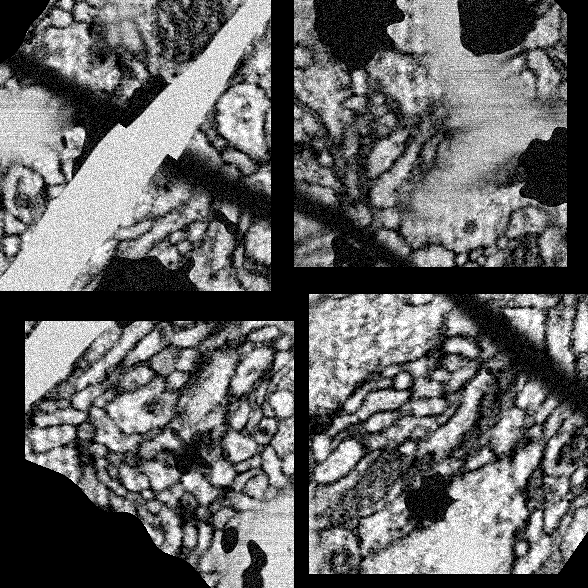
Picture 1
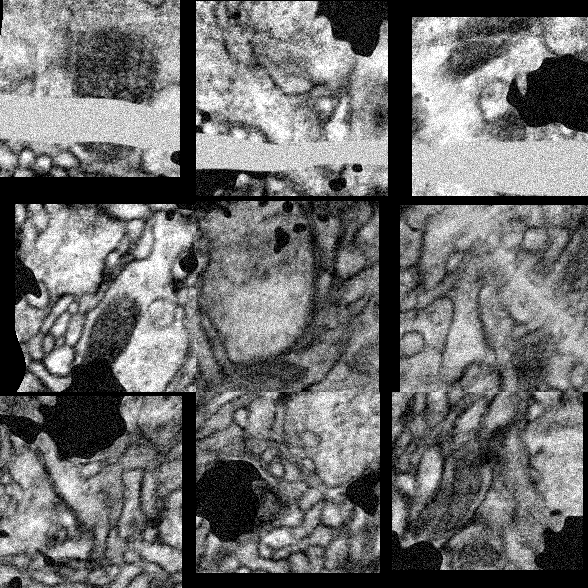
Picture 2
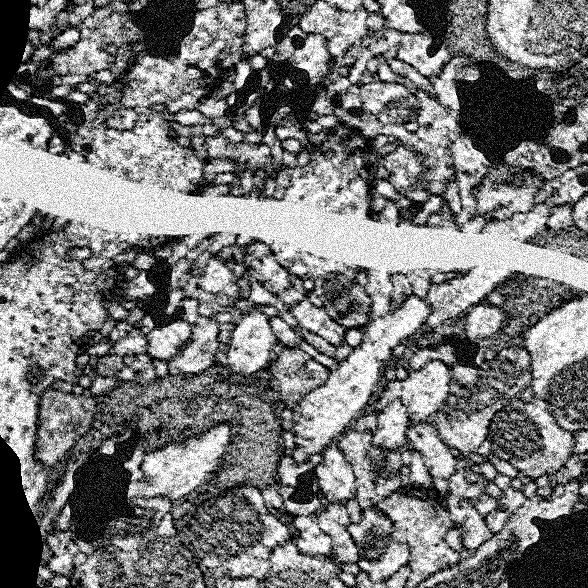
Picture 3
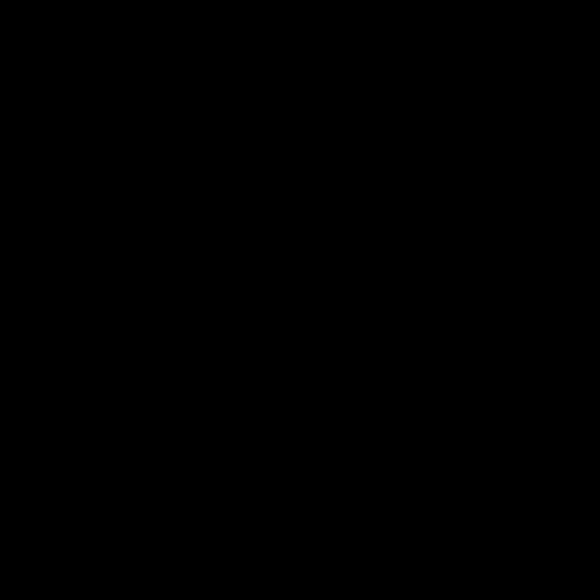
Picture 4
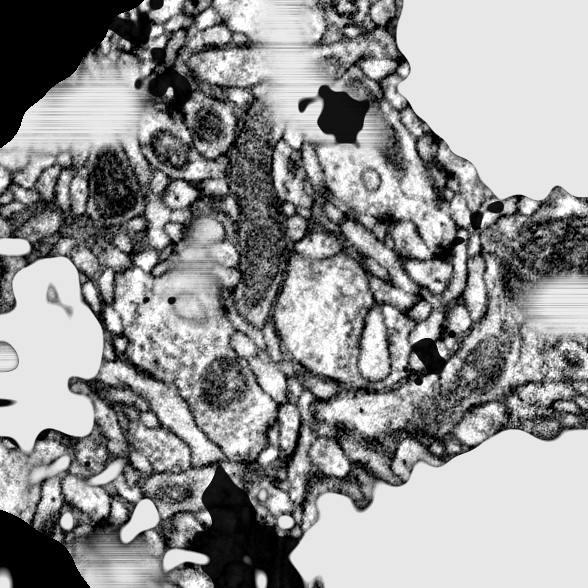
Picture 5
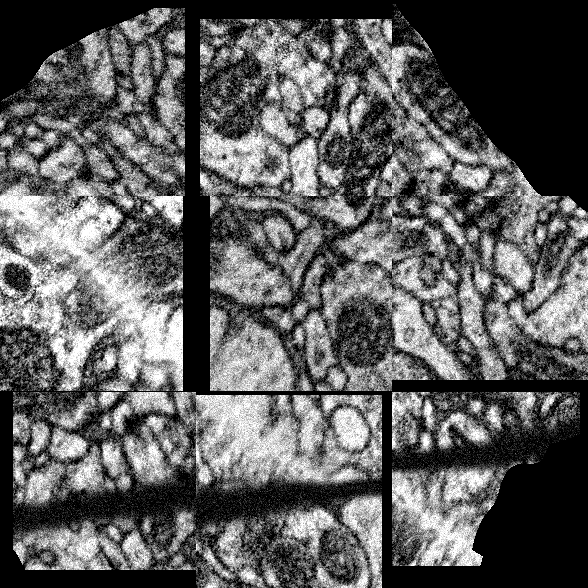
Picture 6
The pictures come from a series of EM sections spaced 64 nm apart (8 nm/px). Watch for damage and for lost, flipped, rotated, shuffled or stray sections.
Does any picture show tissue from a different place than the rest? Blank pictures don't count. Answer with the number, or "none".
3

